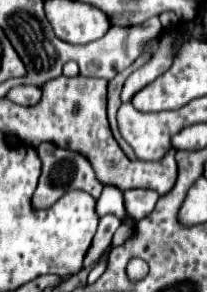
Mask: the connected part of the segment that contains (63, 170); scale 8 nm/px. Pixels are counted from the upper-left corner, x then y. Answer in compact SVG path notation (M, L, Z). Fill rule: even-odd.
M41 143L37 147L37 153L39 153L39 159L41 159L41 179L39 179L39 185L37 185L37 191L33 195L33 205L37 209L45 209L49 207L51 203L55 203L57 199L61 199L65 193L73 191L73 189L81 189L81 191L87 191L91 197L99 199L101 191L103 191L103 185L99 185L99 181L95 181L95 175L93 175L93 169L89 165L89 161L79 155L79 153L73 153L73 151L65 151L65 149L59 149L51 143Z

